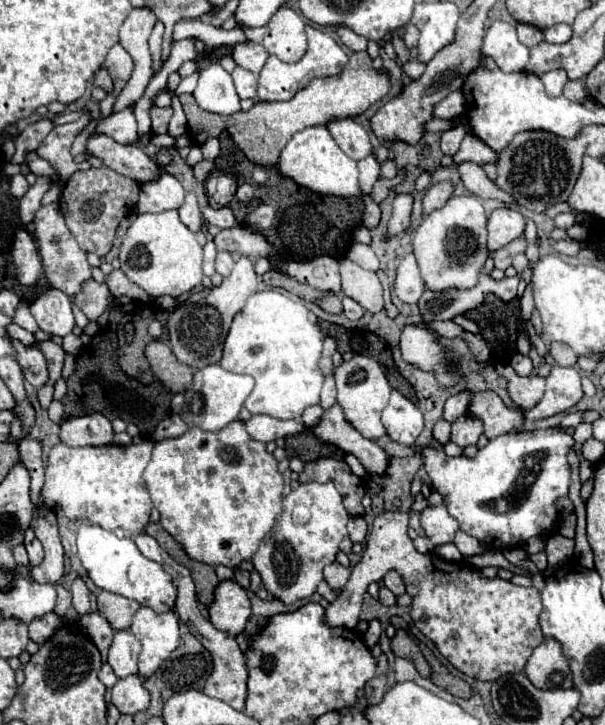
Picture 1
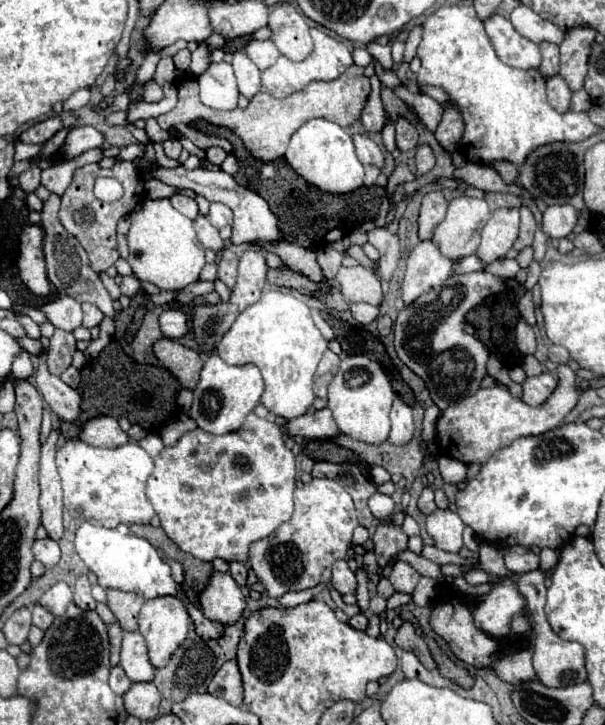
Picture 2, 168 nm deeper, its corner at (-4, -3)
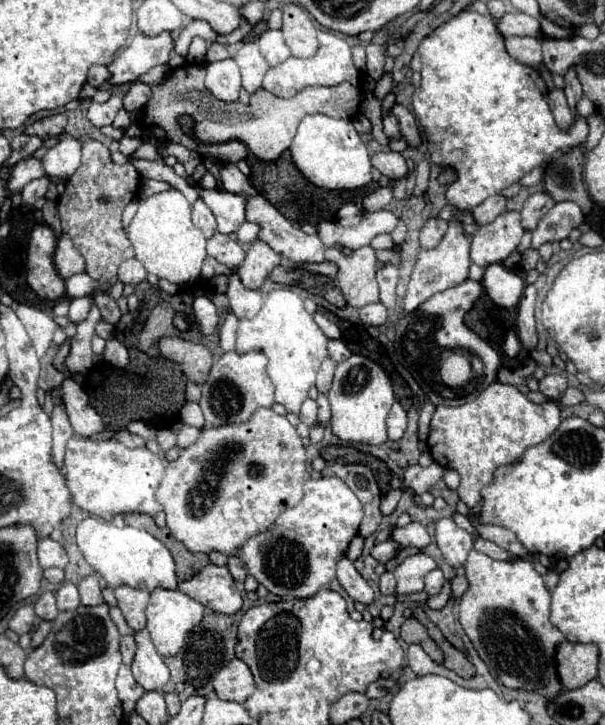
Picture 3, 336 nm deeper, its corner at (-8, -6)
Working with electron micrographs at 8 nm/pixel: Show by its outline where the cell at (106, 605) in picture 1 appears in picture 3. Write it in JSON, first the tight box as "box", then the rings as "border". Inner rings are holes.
{"box":[114,585,150,631],"border":[[[124,585],[124,587],[116,587],[114,595],[118,599],[118,607],[120,607],[126,623],[134,631],[142,631],[146,627],[144,611],[148,607],[150,593],[148,591],[140,591],[140,589],[132,589],[132,587]]]}

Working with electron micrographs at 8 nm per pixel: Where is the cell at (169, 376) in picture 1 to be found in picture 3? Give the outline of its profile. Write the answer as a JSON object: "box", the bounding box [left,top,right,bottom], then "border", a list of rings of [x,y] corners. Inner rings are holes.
{"box":[160,337,212,385],"border":[[[162,337],[160,353],[178,363],[182,373],[196,385],[204,385],[212,367],[212,355],[204,345],[186,341],[182,337]]]}

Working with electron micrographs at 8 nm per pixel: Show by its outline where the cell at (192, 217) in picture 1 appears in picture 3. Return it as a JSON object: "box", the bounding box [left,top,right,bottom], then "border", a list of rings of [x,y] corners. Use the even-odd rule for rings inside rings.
{"box":[208,233,244,267],"border":[[[216,233],[208,239],[208,255],[228,267],[238,267],[244,261],[242,247],[224,233]]]}

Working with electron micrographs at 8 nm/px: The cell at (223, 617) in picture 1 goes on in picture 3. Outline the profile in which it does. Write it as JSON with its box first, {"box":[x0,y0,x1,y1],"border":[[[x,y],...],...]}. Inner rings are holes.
{"box":[178,563,242,615],"border":[[[210,563],[194,579],[180,583],[178,589],[204,607],[210,607],[212,611],[222,615],[234,615],[242,609],[242,595],[236,589],[228,567]]]}

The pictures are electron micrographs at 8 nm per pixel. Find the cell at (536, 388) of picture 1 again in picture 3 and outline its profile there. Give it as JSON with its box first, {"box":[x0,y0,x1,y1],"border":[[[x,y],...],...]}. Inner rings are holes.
{"box":[540,375,566,399],"border":[[[546,375],[542,381],[540,381],[540,393],[546,397],[546,399],[560,399],[566,391],[566,379],[562,375]]]}

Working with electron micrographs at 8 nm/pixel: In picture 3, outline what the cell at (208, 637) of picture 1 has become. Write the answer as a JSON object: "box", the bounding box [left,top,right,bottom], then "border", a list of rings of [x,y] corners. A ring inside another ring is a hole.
{"box":[214,659,254,703],"border":[[[232,659],[214,677],[214,691],[220,699],[244,703],[254,693],[254,679],[246,663]]]}

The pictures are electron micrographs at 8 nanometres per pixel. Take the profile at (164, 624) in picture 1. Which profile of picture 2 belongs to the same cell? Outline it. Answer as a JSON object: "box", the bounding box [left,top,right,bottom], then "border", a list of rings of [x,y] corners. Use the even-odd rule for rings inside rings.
{"box":[140,596,190,668],"border":[[[178,596],[146,600],[140,610],[140,634],[148,642],[148,654],[156,668],[168,664],[174,650],[188,634],[190,616]]]}

